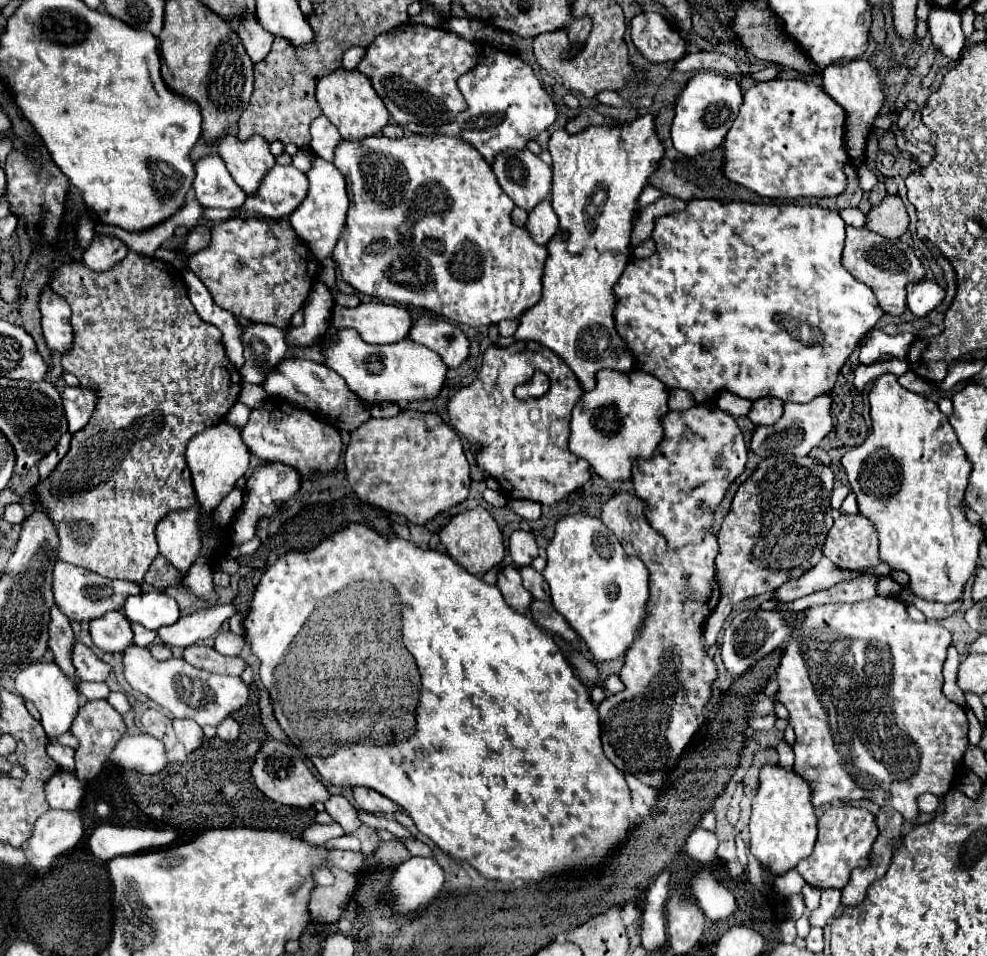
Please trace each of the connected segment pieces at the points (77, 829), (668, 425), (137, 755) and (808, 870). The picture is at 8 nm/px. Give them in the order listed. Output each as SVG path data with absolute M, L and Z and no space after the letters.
M49 809L35 823L33 835L27 841L27 861L33 869L41 871L51 867L53 859L73 849L83 837L81 809Z
M695 405L685 411L669 411L663 419L665 437L653 459L637 459L633 465L633 485L637 497L647 503L645 515L653 529L665 535L669 549L679 549L689 543L701 543L707 527L713 523L713 509L723 501L731 481L743 473L747 463L747 445L735 419L713 405Z
M123 735L109 759L121 769L159 773L167 765L163 743L151 735Z
M839 805L825 809L817 819L817 841L815 849L809 859L803 859L797 865L799 875L817 889L843 889L849 883L851 871L855 867L867 867L871 861L871 849L873 841L879 835L875 815L869 813L863 807L851 807L851 805Z

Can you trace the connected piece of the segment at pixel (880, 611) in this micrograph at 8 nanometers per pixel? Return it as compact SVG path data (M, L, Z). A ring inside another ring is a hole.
M873 597L869 601L861 601L861 603L833 603L833 605L819 605L819 607L811 607L807 613L805 623L801 625L799 631L793 631L787 643L787 649L781 657L781 667L777 669L777 683L779 683L779 693L775 697L759 697L759 701L755 701L753 705L753 713L755 715L769 715L775 709L775 699L781 701L791 715L791 725L795 729L797 741L793 745L793 753L795 753L795 773L801 775L809 787L813 789L813 807L821 807L825 803L831 801L851 801L851 799L871 799L873 803L881 805L881 807L891 807L895 811L901 813L903 821L911 823L917 815L917 797L923 793L937 793L937 795L945 795L957 777L957 767L963 767L963 755L965 755L965 747L969 745L967 741L967 731L969 731L969 721L965 711L949 701L941 687L943 687L943 675L941 675L941 667L945 663L947 657L947 647L951 645L951 633L941 627L937 621L913 621L907 613L907 607L903 601L899 601L897 597Z

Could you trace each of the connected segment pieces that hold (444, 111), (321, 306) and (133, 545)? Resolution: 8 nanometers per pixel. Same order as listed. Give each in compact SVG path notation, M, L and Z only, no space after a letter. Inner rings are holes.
M409 23L381 33L367 47L357 71L369 77L373 89L383 99L391 117L399 125L441 125L465 109L465 99L457 89L457 77L477 65L477 49L457 33L427 25Z
M317 281L305 301L305 321L301 327L289 327L287 329L287 345L289 347L303 347L303 345L315 345L319 343L321 335L325 333L325 327L331 321L333 311L333 295L329 289Z
M129 253L123 261L119 261L113 269L103 271L103 273L95 273L89 271L81 261L73 261L73 263L63 263L55 277L51 279L51 289L61 295L69 305L71 305L71 325L73 325L73 333L75 333L75 341L73 341L73 349L69 353L65 353L61 357L61 365L63 369L72 373L81 381L81 385L97 391L97 409L93 411L89 423L77 431L71 439L71 449L69 453L63 457L63 461L57 465L57 471L51 473L49 479L39 481L37 485L37 493L35 493L35 501L37 505L43 503L43 507L49 509L51 519L57 525L57 533L61 539L59 545L59 559L71 565L79 565L85 567L89 571L95 571L99 575L111 577L111 579L127 579L127 581L137 581L143 583L143 575L149 569L151 561L159 555L157 549L157 541L155 541L155 525L159 523L159 519L163 519L169 511L175 509L187 509L191 505L195 505L195 489L191 483L191 473L189 467L185 463L185 447L187 441L191 439L191 435L195 435L197 431L203 431L207 427L217 425L227 411L235 405L237 395L241 391L241 375L239 371L233 367L233 363L227 359L223 343L221 343L221 331L209 323L205 323L193 303L189 303L187 297L187 287L183 283L183 273L177 271L173 265L155 259L155 257L145 257L145 255L137 255L137 253Z

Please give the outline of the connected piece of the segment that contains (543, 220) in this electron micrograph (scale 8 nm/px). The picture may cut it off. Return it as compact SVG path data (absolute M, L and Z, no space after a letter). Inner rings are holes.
M541 201L531 213L529 213L529 219L527 219L527 225L525 229L529 231L529 235L533 237L535 243L539 245L547 245L557 229L559 229L559 221L557 221L557 215L551 207L549 201Z

